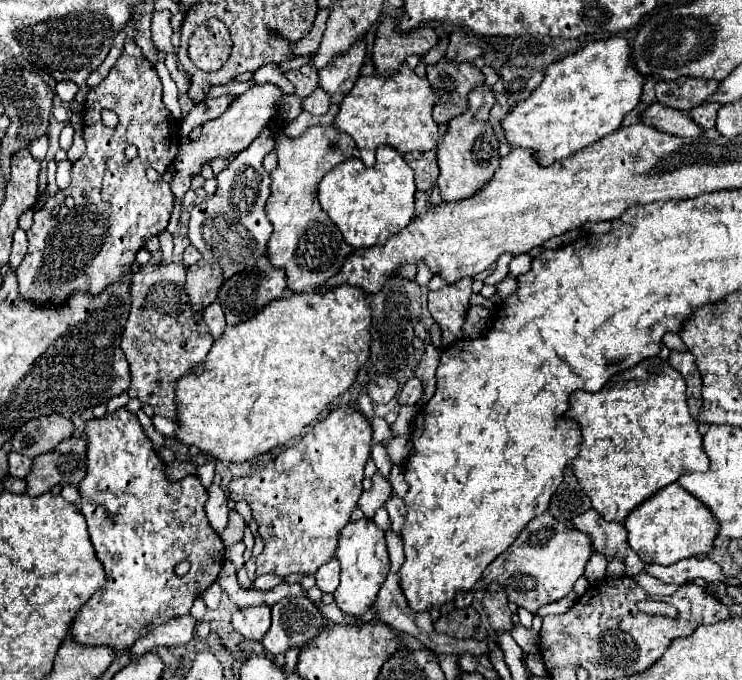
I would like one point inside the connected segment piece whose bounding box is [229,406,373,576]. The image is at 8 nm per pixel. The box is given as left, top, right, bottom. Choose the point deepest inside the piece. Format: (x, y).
(301, 500)

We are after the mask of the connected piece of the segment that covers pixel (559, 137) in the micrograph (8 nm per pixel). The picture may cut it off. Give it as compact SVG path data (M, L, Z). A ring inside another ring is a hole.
M625 38L597 40L551 64L531 96L507 112L501 128L513 148L533 150L541 166L551 166L555 160L571 156L571 152L615 132L621 120L639 104L643 82L645 76L637 76L637 70L629 62Z

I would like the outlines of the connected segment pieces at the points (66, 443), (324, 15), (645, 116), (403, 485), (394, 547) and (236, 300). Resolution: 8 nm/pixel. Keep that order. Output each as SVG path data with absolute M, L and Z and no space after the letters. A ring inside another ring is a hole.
M63 440L53 452L33 458L27 482L27 494L37 498L51 490L55 484L77 486L87 474L87 440Z
M319 10L317 18L315 18L315 24L311 28L311 32L301 40L301 44L297 44L297 48L293 48L295 54L309 54L309 52L315 52L321 44L321 36L323 36L323 30L325 30L325 22L329 18L329 10Z
M651 104L647 106L643 112L641 112L641 122L659 130L659 132L665 132L665 134L671 134L671 136L683 136L683 138L697 138L701 136L701 128L697 128L693 124L693 120L689 120L687 114L683 112L677 112L677 110L671 110L671 108L665 108L661 104Z
M393 466L389 482L391 482L391 488L393 488L393 494L395 494L395 496L403 498L403 496L407 494L407 486L409 486L409 484L405 482L405 476L403 476L403 468L401 468L401 466Z
M387 532L387 550L389 550L389 558L391 558L391 568L389 568L389 574L387 574L387 580L383 582L381 590L379 590L379 596L377 600L373 602L373 610L377 612L377 618L385 624L389 624L391 628L395 630L401 630L405 634L411 634L415 638L419 638L429 650L433 652L439 652L439 654L463 654L463 652L471 652L471 654L485 654L487 652L487 642L477 642L477 640L457 640L457 638L451 638L447 634L437 634L433 630L433 624L431 624L431 616L429 612L421 614L421 612L411 612L405 596L403 596L403 590L399 588L399 568L403 564L403 546L401 546L401 538L393 532Z
M261 256L253 268L245 268L241 272L237 272L235 276L231 276L229 280L225 280L225 284L221 286L221 292L217 296L217 302L223 306L227 324L239 324L249 320L251 316L255 316L263 306L267 306L273 298L283 298L283 292L287 288L287 276L283 268L277 268L269 262L267 256Z

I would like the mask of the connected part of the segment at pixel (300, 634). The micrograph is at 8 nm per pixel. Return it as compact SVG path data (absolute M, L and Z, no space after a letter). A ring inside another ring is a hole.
M299 596L299 598L283 598L273 608L273 624L269 632L263 636L263 646L271 654L285 654L293 646L301 646L311 640L323 622L321 612L315 602Z

